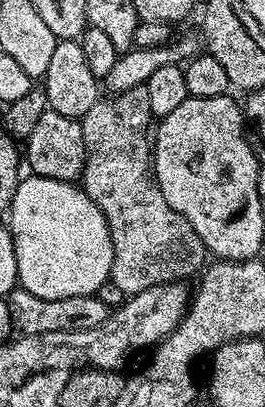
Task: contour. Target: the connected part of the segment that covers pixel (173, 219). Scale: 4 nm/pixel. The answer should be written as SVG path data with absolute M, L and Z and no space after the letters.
M135 86L122 94L102 97L91 108L91 112L87 112L80 119L80 124L85 141L83 188L87 196L95 200L99 212L103 212L107 228L111 232L111 280L114 284L128 296L143 292L147 288L155 288L159 284L189 280L193 273L196 275L206 265L207 251L195 228L191 228L185 217L175 212L171 204L167 204L157 183L157 175L153 172L154 135L151 133L155 119L144 86Z

